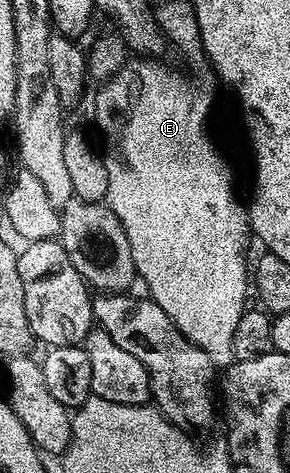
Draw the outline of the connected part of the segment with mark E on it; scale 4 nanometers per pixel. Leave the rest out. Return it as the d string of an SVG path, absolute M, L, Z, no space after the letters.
M138 57L138 71L134 71L134 79L130 79L130 71L124 71L121 68L119 69L122 72L122 75L119 75L118 72L107 80L106 84L103 84L103 87L100 91L96 92L94 95L94 103L97 106L96 109L96 119L98 121L98 127L102 130L102 135L106 138L106 151L104 147L104 158L106 161L106 168L108 169L108 193L105 197L105 202L109 207L114 210L116 213L116 217L120 221L120 225L124 225L124 229L126 230L126 236L128 237L128 241L130 242L130 248L132 249L132 257L134 258L134 270L140 276L141 282L142 279L146 282L146 287L148 290L149 298L153 299L158 303L160 308L164 309L164 313L171 318L171 321L175 323L176 329L180 331L192 343L192 345L198 346L200 349L204 351L214 363L215 368L225 369L230 366L231 363L235 362L234 354L232 353L232 333L236 333L236 321L240 321L240 317L242 316L242 312L247 310L248 303L246 303L246 283L248 287L248 267L246 271L246 235L251 234L250 229L250 220L247 216L247 213L243 210L239 210L239 204L237 201L237 197L233 197L230 199L230 196L236 193L236 187L230 184L230 180L232 180L232 173L230 173L226 167L223 167L222 159L217 158L213 147L210 145L210 141L206 139L205 131L203 130L203 114L206 111L207 103L210 103L210 94L211 94L211 79L209 72L203 71L197 65L191 66L190 71L190 83L185 83L184 80L181 79L178 75L173 75L172 72L169 71L166 67L161 67L161 62L151 61L146 57Z

